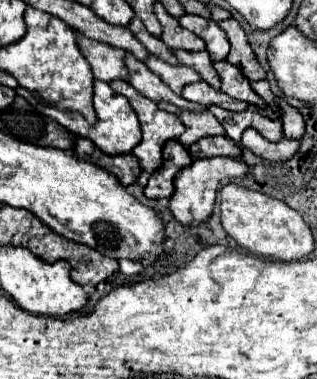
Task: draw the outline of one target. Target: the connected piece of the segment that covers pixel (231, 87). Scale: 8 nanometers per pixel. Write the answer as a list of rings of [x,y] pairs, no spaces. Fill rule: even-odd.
[[[222,60],[222,62],[214,62],[212,64],[214,70],[218,72],[220,80],[222,80],[222,92],[236,98],[236,100],[242,100],[242,102],[248,102],[248,104],[254,104],[258,108],[266,108],[266,102],[252,90],[250,82],[246,80],[246,76],[242,76],[242,72],[232,66],[230,62]]]

